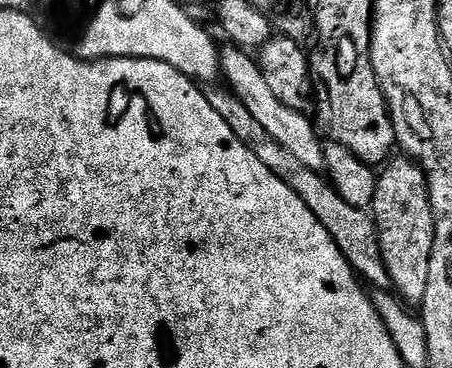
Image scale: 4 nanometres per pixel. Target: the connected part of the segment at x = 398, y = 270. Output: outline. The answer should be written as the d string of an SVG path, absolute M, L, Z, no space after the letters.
M394 157L380 171L371 215L378 228L379 244L382 246L382 256L392 287L399 291L400 297L406 303L420 304L427 292L427 276L431 273L435 220L431 208L429 181L425 178L424 170L412 158L400 157Z

